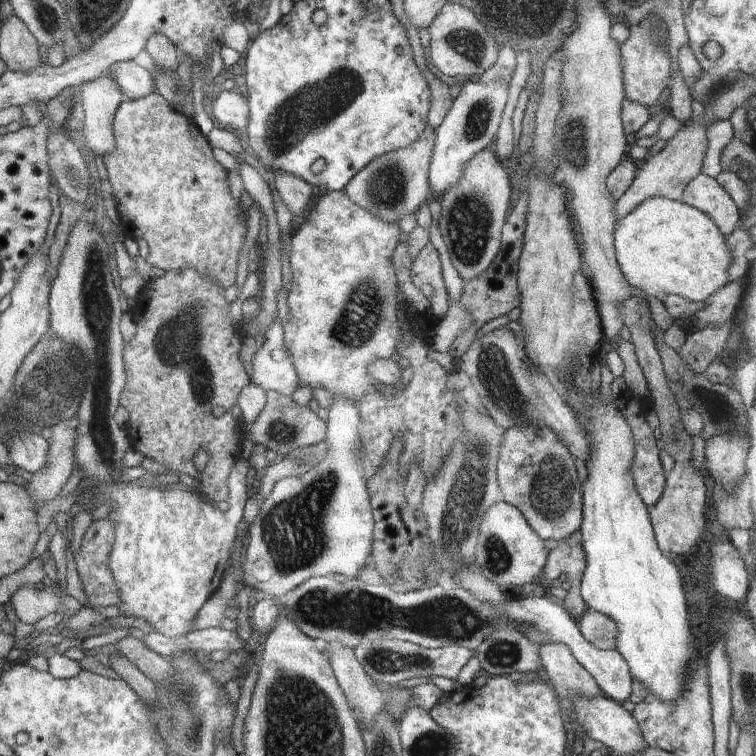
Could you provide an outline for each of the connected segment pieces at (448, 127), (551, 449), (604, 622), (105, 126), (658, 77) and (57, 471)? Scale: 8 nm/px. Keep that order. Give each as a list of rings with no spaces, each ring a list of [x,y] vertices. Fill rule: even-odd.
[[[467,78],[460,86],[460,94],[453,100],[452,107],[436,129],[433,160],[430,160],[429,167],[429,185],[436,200],[439,200],[448,188],[458,184],[464,166],[496,138],[500,116],[506,106],[508,82],[501,78],[488,79],[488,82]]]
[[[526,426],[526,428],[508,428],[500,444],[500,460],[497,464],[497,481],[501,498],[522,512],[530,528],[538,538],[562,540],[580,528],[582,520],[582,484],[576,474],[573,453],[548,426]]]
[[[587,610],[582,618],[577,620],[581,632],[590,644],[602,650],[616,649],[618,626],[609,616],[598,611]]]
[[[108,71],[96,82],[88,82],[79,90],[85,109],[86,138],[90,148],[103,159],[116,152],[115,120],[120,105],[125,101],[124,92],[112,72]]]
[[[656,13],[648,15],[638,25],[629,26],[629,38],[622,44],[626,98],[646,107],[657,104],[660,94],[671,84],[668,26]]]
[[[74,416],[72,420],[52,427],[52,436],[48,439],[52,444],[48,464],[44,470],[33,475],[26,486],[36,503],[42,504],[58,498],[76,472],[78,426],[80,418]]]

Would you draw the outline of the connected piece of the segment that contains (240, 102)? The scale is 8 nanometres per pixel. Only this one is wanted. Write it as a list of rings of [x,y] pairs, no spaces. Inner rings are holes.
[[[223,91],[214,102],[214,114],[219,122],[229,125],[235,133],[246,133],[250,122],[247,98],[235,91]]]

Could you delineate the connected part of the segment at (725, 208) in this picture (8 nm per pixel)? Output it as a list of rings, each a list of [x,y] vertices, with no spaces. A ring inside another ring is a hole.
[[[700,173],[688,182],[682,193],[684,194],[683,203],[697,208],[700,212],[705,212],[706,216],[709,216],[718,225],[718,232],[721,232],[725,239],[728,239],[730,234],[736,230],[741,220],[740,210],[715,178]]]

